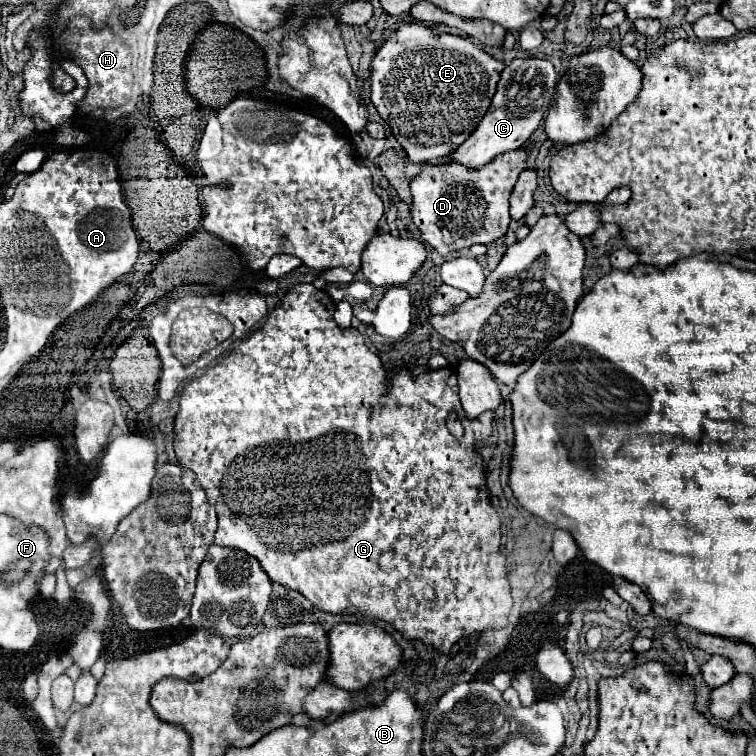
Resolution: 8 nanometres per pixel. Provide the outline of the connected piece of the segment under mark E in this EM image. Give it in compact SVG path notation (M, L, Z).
M419 23L401 25L371 61L371 101L415 163L451 155L487 113L503 63L459 35L437 35Z

